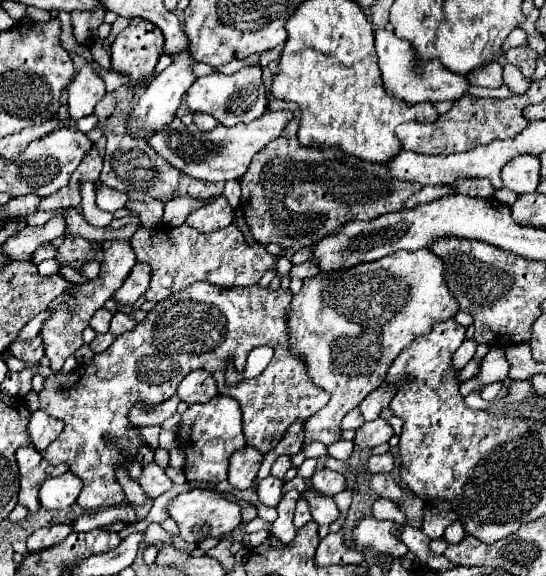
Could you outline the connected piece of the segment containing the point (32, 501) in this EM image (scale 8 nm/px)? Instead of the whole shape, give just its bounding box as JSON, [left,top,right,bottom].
[17,445,67,515]

